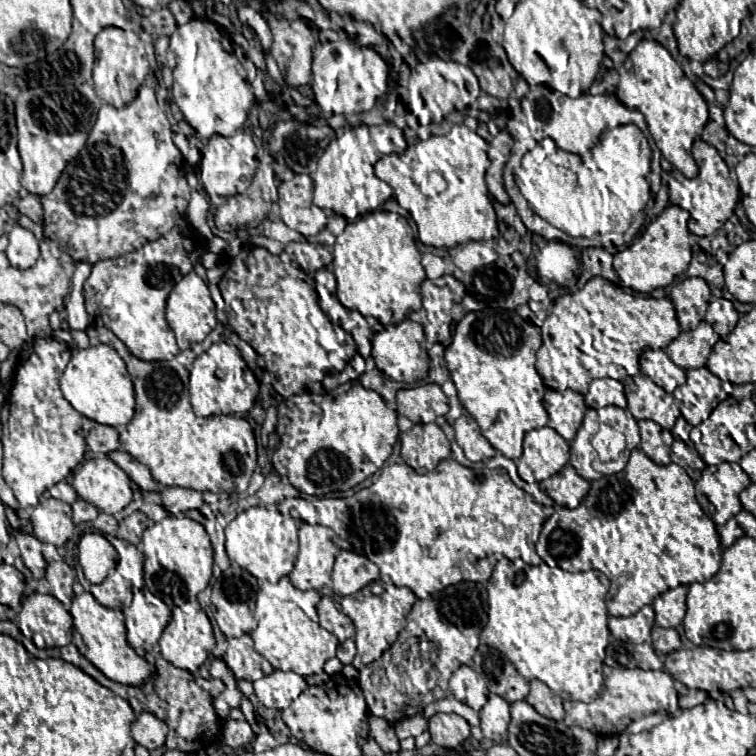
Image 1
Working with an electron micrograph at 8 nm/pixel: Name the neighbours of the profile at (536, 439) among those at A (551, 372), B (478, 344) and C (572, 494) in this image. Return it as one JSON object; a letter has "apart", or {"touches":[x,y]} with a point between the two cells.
{"A":"apart","B":{"touches":[534,428]},"C":{"touches":[562,467]}}

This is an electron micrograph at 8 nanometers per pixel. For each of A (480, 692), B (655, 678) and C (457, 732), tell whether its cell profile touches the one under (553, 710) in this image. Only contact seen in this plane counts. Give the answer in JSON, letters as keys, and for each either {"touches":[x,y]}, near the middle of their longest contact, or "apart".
{"A":"apart","B":{"touches":[563,710]},"C":"apart"}

